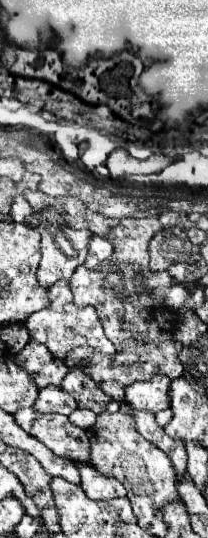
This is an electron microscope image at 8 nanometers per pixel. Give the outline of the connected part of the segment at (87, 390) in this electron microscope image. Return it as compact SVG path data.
M73 369L65 375L61 389L65 389L81 409L91 409L95 413L103 413L107 403L111 401L93 381L89 375L81 373L79 369Z

